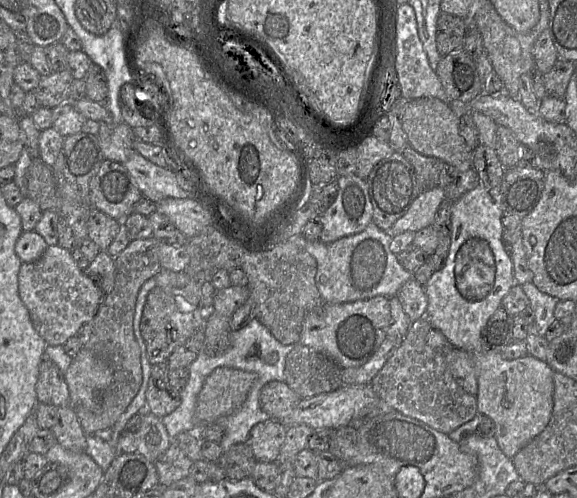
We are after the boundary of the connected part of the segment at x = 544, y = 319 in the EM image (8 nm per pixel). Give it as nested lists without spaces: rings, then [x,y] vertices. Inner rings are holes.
[[[532,282],[521,285],[523,291],[529,299],[529,307],[534,312],[534,324],[536,332],[545,336],[545,333],[554,317],[554,309],[559,299],[541,292]]]

